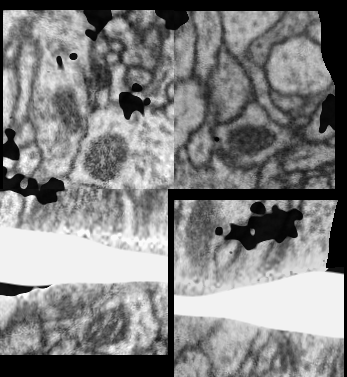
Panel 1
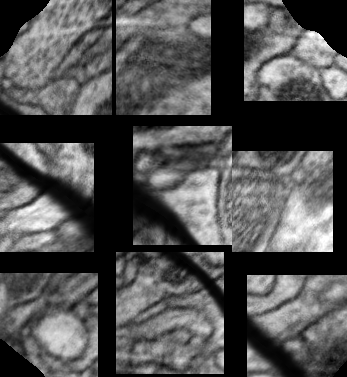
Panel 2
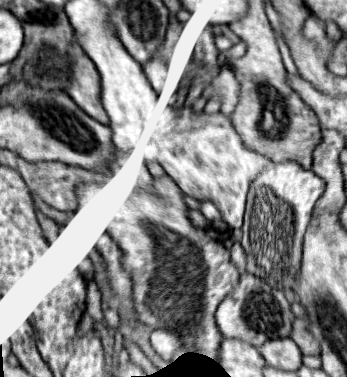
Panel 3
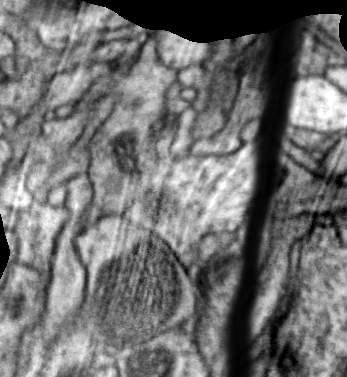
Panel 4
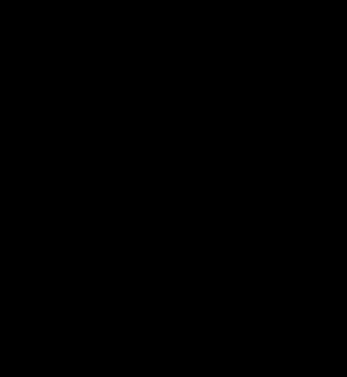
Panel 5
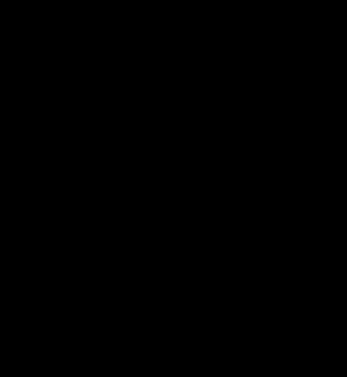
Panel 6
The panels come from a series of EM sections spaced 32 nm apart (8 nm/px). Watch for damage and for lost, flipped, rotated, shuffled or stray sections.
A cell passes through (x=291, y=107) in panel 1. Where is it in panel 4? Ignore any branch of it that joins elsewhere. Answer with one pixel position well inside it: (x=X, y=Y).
(x=305, y=139)

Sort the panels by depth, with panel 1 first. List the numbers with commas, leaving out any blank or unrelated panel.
1, 4, 2, 3

